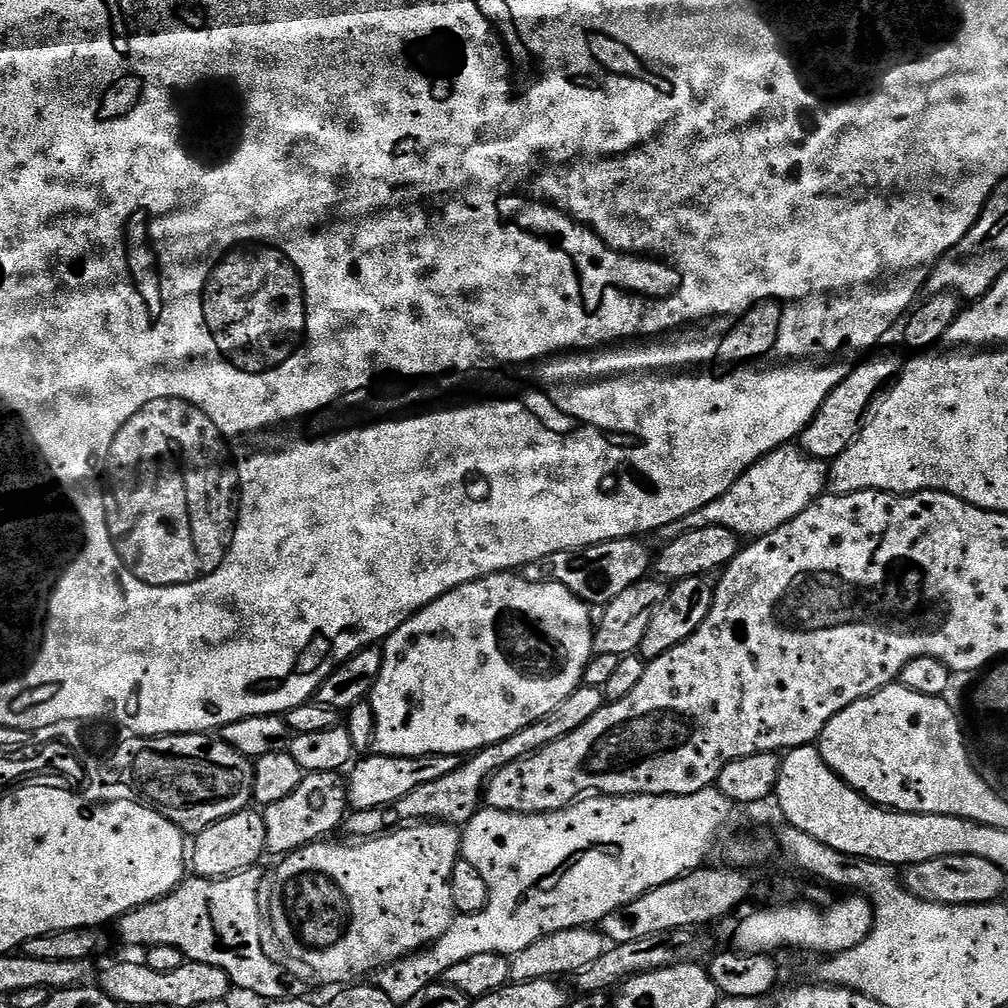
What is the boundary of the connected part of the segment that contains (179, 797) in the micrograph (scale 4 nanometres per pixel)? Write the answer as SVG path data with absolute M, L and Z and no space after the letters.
M180 732L176 736L150 736L126 742L122 748L122 763L118 768L122 780L124 775L125 782L137 792L135 795L143 803L155 808L158 814L165 816L174 827L185 834L206 830L206 826L222 818L230 818L230 814L243 812L253 803L256 791L253 761L238 754L238 750L220 739L219 735Z

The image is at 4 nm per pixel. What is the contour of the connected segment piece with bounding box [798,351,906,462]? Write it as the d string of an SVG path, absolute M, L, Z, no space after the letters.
M879 352L861 359L856 368L850 370L850 374L846 374L846 378L838 382L838 386L834 386L826 402L822 402L818 414L814 414L814 418L804 427L798 437L798 444L806 455L831 462L837 460L856 440L856 435L864 427L874 401L904 371L905 357L900 357L896 352Z

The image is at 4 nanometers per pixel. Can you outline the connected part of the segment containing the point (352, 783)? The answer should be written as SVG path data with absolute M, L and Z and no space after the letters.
M450 754L437 756L365 755L351 765L346 776L349 805L358 812L371 808L395 806L402 798L406 798L406 794L418 790L418 786L426 786L426 782L438 782L438 778L446 778L446 774L454 774L454 770L458 770L461 763L461 757Z

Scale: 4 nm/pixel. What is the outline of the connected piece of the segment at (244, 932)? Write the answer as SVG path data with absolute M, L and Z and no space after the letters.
M256 870L240 872L237 876L221 876L219 878L188 878L177 886L175 890L168 895L155 900L149 904L143 904L141 908L133 908L131 912L125 912L119 920L115 921L116 936L124 944L129 944L132 948L141 948L147 950L154 946L174 946L178 950L182 950L182 954L189 961L197 964L209 964L210 966L218 966L218 970L222 970L230 979L237 989L241 988L244 992L253 992L256 996L261 996L265 1002L285 999L289 995L288 988L284 985L284 972L268 957L268 952L264 949L264 936L260 933L260 924L262 928L262 905L260 902L260 885L262 883L261 873Z

